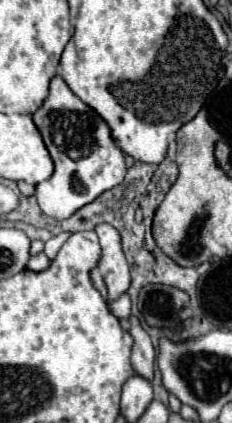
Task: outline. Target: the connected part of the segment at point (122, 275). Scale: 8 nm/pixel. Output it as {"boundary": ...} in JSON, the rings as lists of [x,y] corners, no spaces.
{"boundary":[[[103,223],[95,227],[95,233],[99,235],[103,255],[95,271],[91,271],[93,285],[111,303],[129,289],[129,265],[123,255],[121,239],[115,227]]]}

